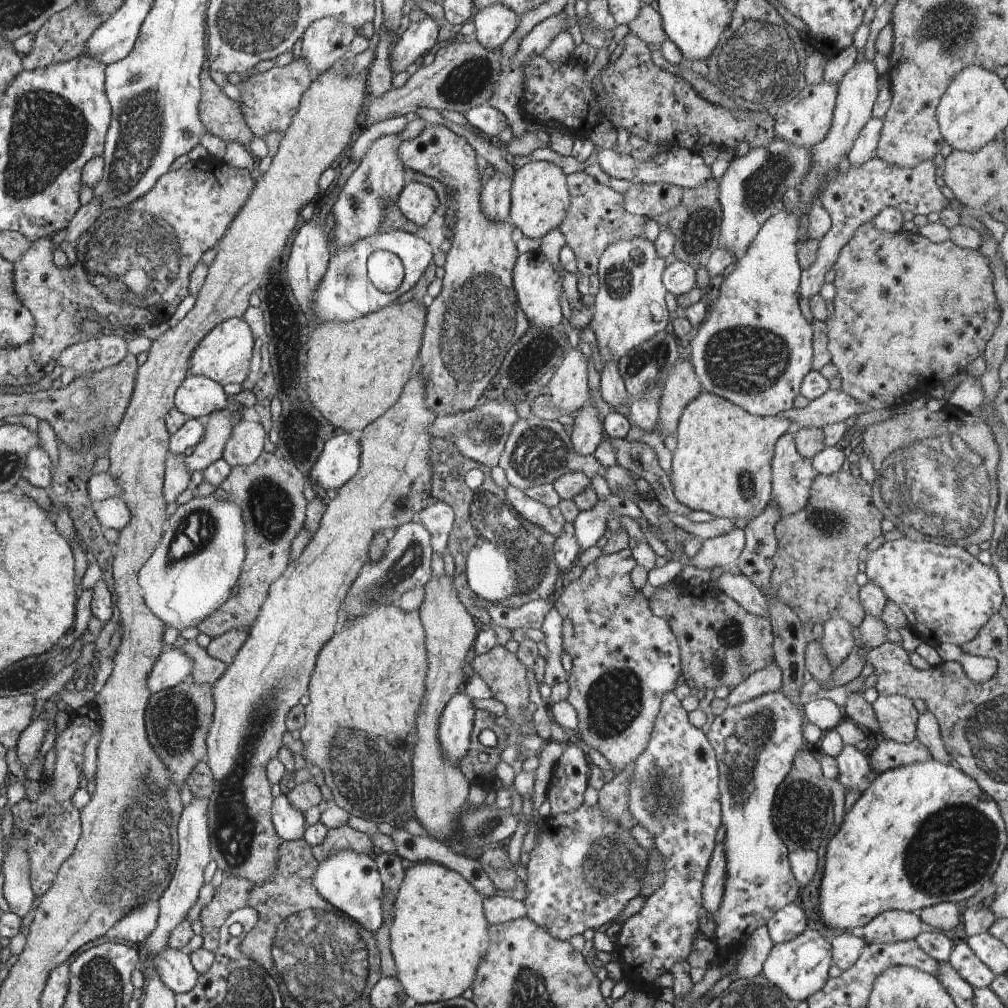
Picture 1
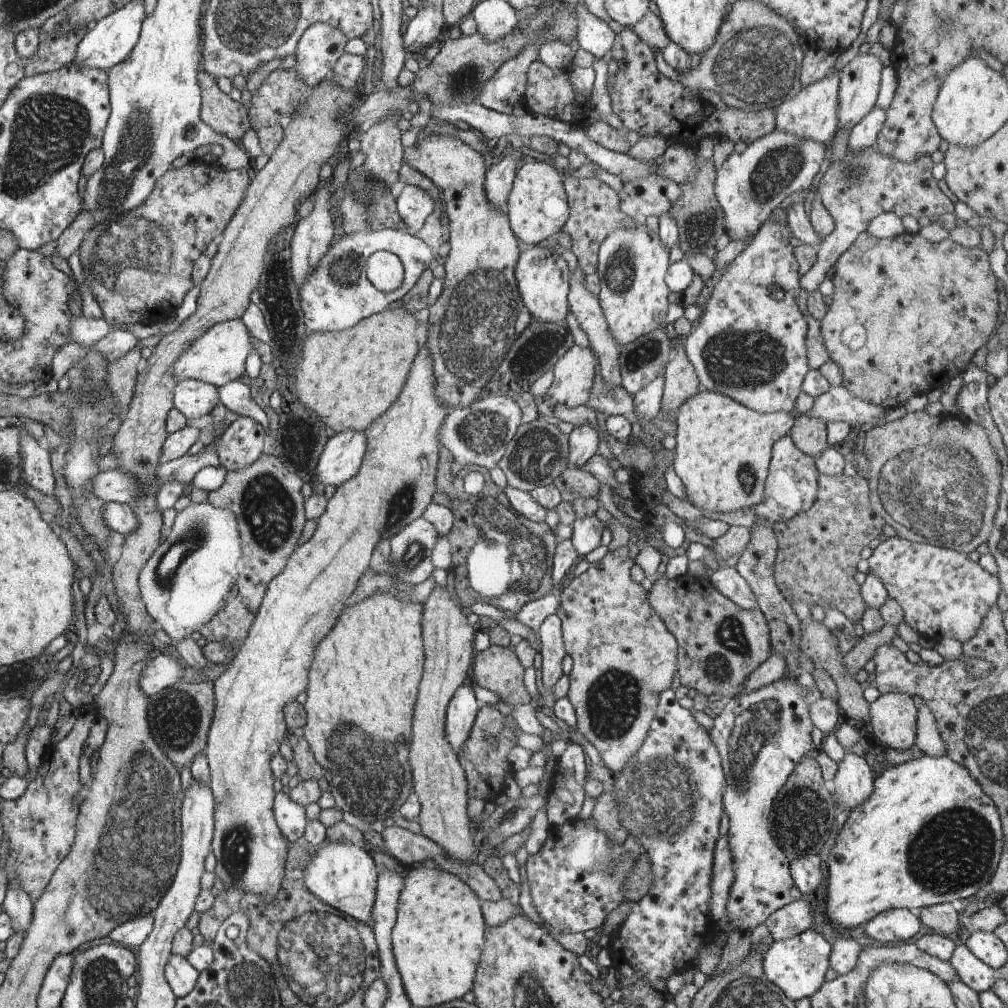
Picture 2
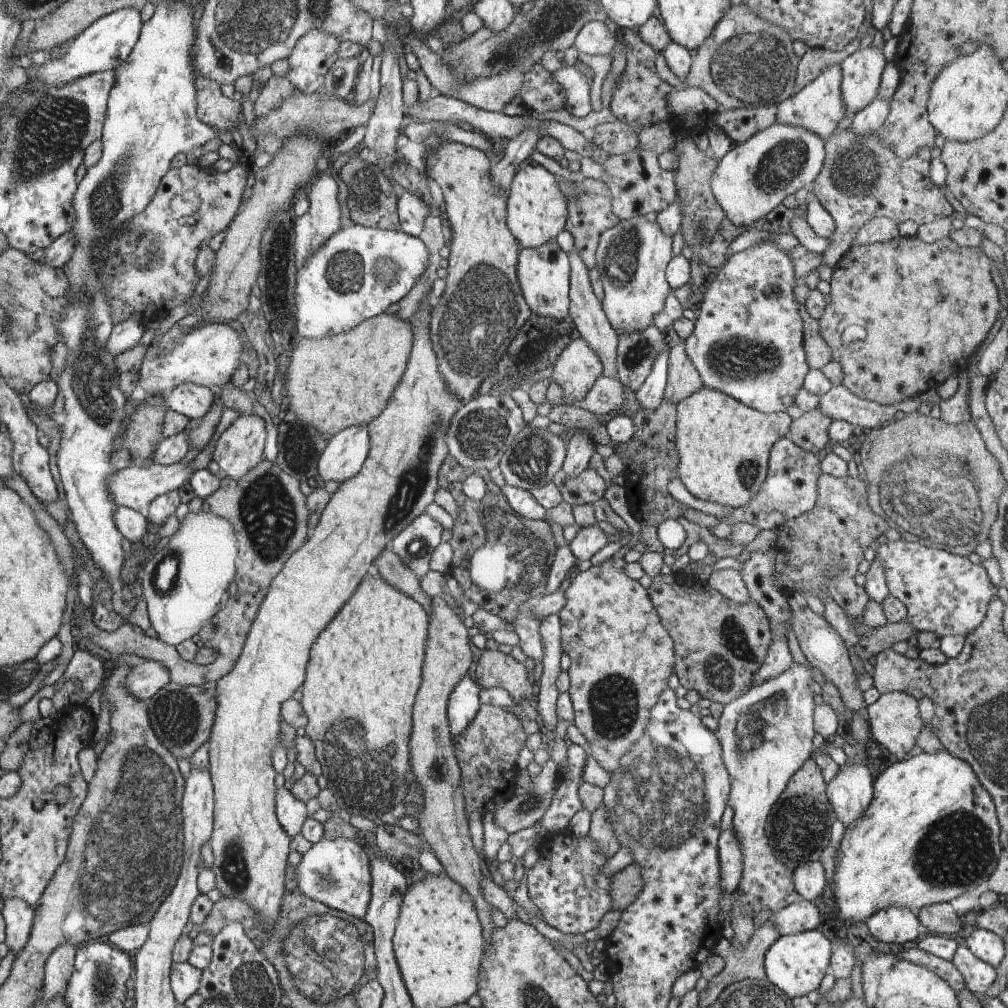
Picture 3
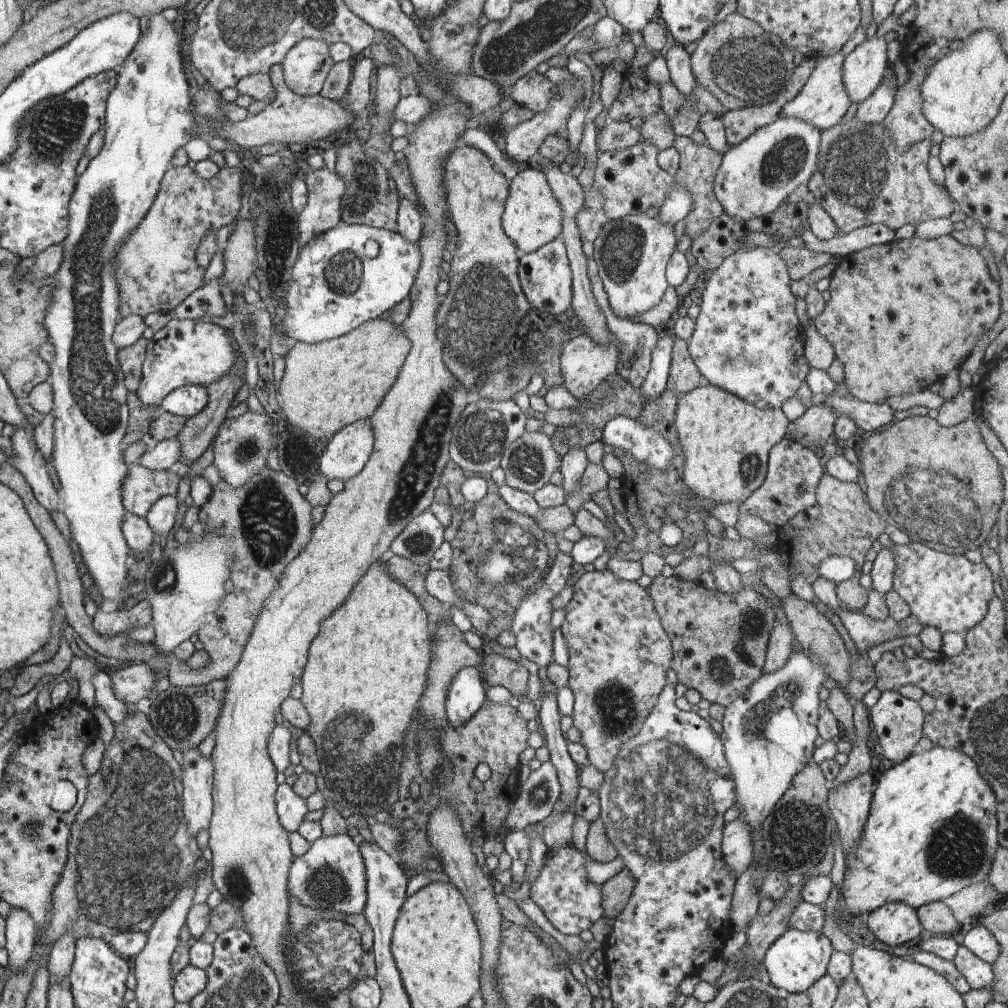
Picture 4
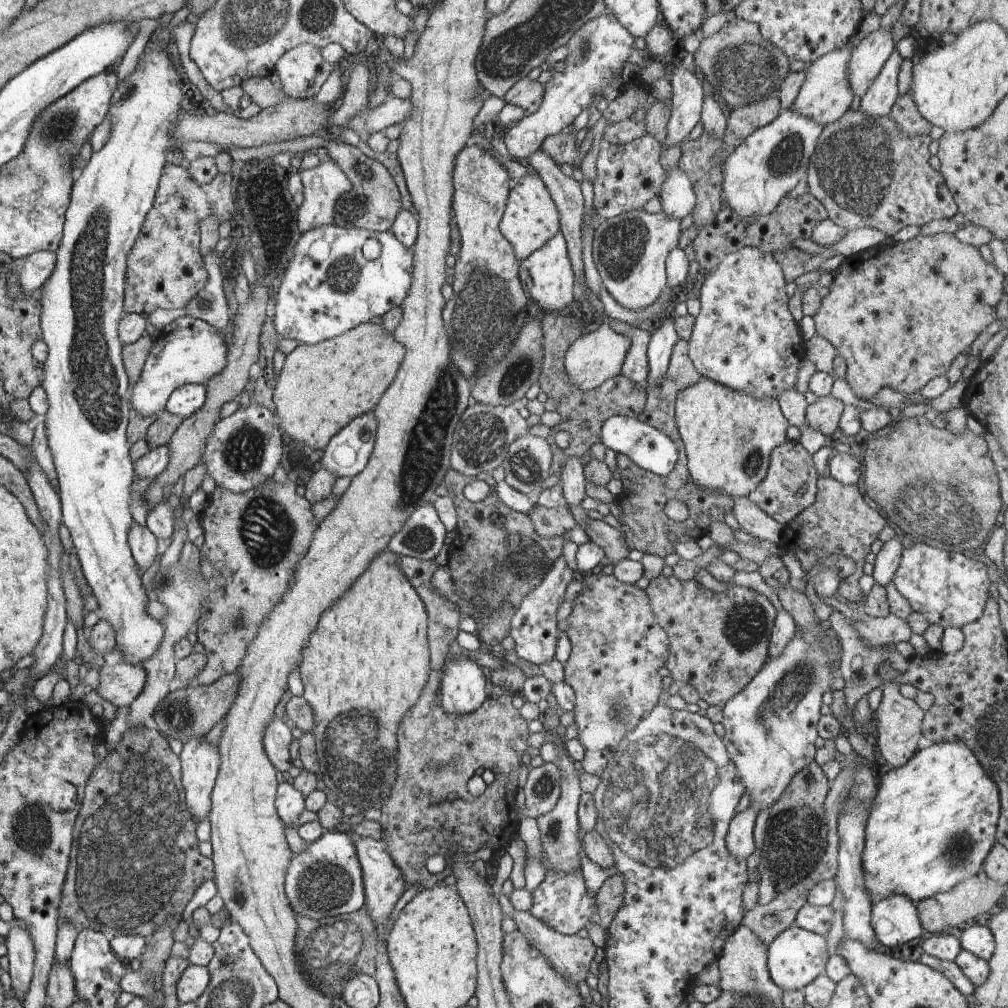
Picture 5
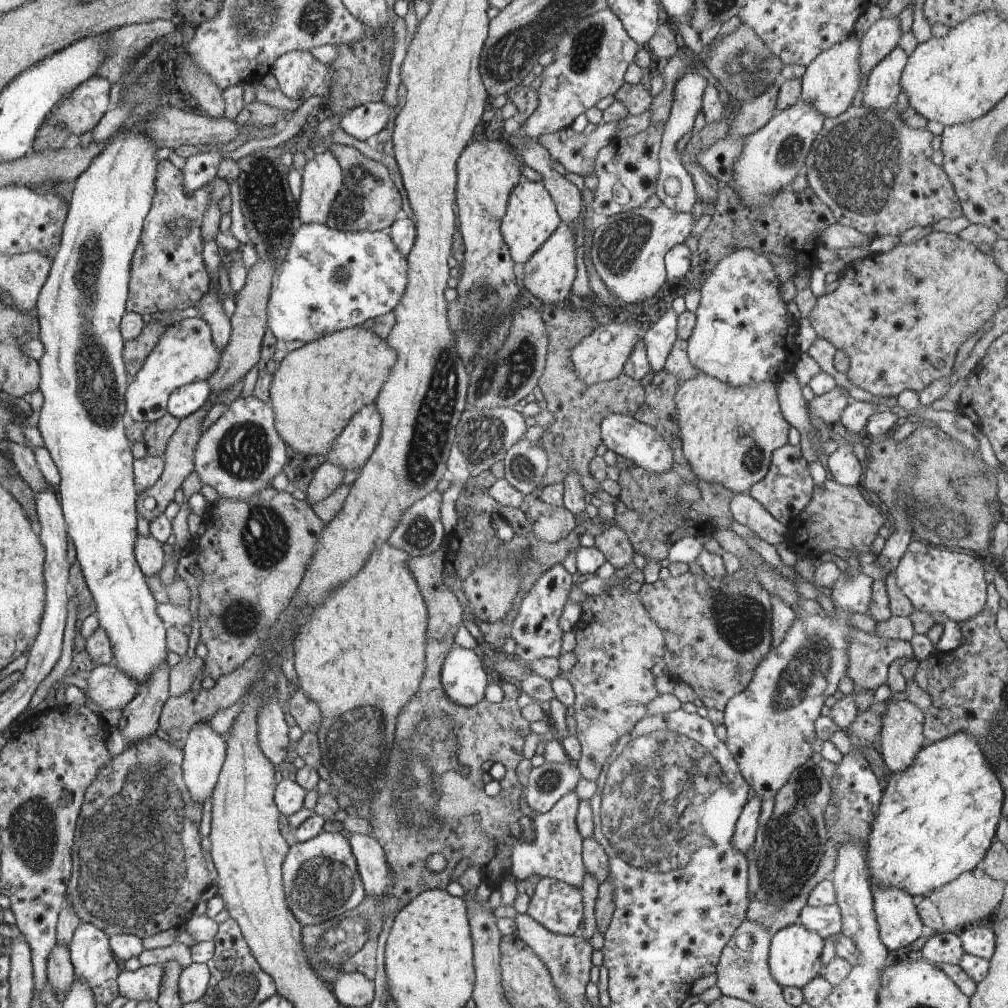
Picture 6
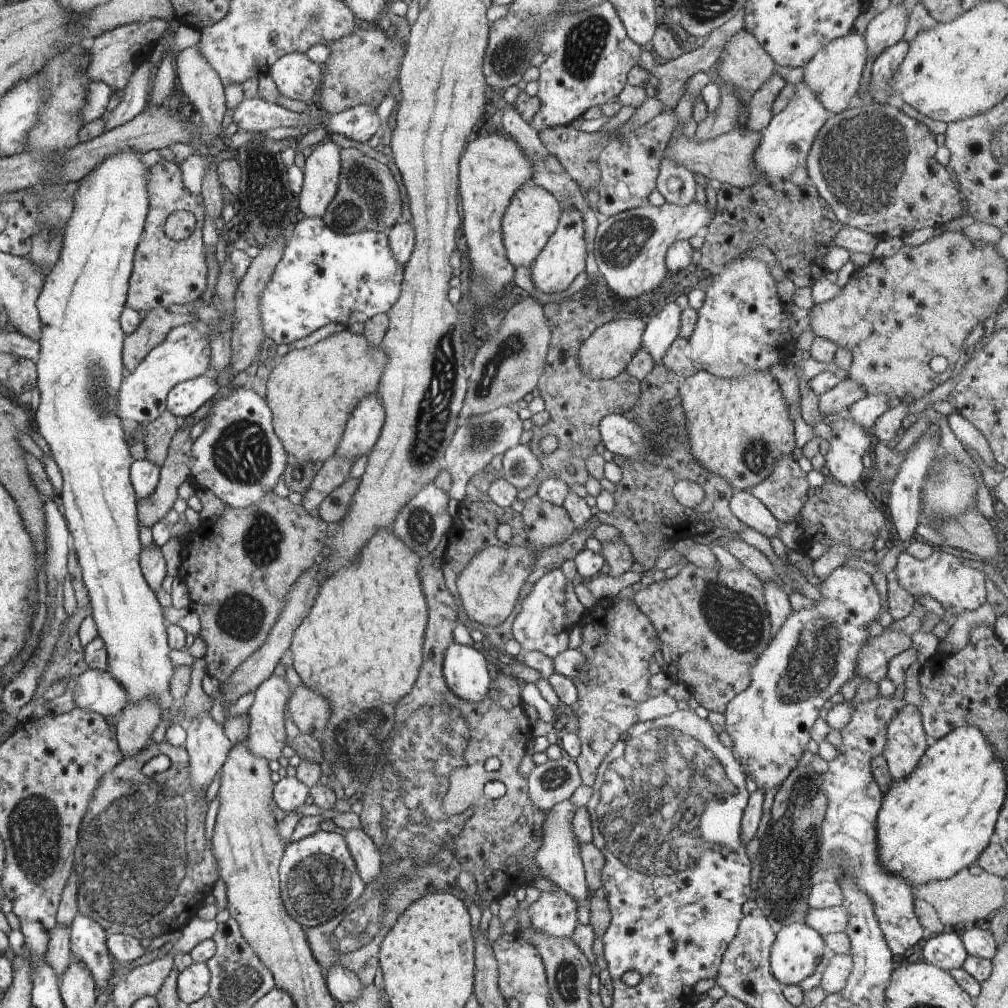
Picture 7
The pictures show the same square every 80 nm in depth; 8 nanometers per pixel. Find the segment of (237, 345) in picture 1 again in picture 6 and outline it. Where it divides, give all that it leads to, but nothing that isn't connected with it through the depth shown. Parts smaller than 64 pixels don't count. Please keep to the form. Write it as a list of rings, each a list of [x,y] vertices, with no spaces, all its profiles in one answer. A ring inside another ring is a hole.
[[[200,317],[185,318],[165,328],[155,350],[148,355],[140,372],[133,376],[125,400],[134,421],[155,421],[167,414],[170,396],[180,387],[209,380],[219,368],[222,352],[216,346],[210,325]]]

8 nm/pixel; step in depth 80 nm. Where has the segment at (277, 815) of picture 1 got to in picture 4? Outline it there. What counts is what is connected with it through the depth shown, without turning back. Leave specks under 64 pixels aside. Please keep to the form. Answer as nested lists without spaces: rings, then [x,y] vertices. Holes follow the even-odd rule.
[[[284,781],[279,786],[276,808],[278,809],[283,827],[288,829],[288,832],[296,832],[304,822],[308,812],[306,800],[298,796],[294,792],[293,787]]]

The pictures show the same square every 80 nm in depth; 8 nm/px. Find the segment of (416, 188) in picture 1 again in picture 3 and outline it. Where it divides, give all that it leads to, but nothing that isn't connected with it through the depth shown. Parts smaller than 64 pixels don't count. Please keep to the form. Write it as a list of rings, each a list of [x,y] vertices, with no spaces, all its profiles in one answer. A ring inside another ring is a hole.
[[[405,190],[397,200],[397,213],[401,222],[401,230],[410,236],[419,236],[428,212],[430,212],[429,203],[412,191]]]

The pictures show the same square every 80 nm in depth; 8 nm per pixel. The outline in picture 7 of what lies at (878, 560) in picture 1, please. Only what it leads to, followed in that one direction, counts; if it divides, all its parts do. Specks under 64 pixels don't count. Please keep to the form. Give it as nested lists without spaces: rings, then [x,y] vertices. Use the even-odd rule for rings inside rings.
[[[936,547],[920,550],[918,553],[905,551],[900,553],[896,565],[898,584],[916,600],[916,606],[922,605],[918,596],[930,596],[946,609],[958,610],[959,613],[975,611],[986,603],[985,573],[962,563],[963,558],[952,557],[950,552]]]

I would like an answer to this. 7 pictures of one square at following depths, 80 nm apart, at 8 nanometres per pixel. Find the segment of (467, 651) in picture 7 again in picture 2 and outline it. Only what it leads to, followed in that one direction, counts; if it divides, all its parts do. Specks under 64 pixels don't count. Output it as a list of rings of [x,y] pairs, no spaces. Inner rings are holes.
[[[460,685],[448,703],[445,716],[445,735],[458,753],[469,737],[477,712],[480,710],[472,687]]]

